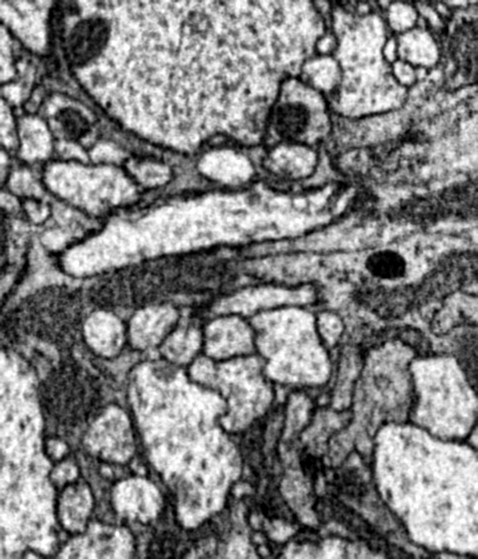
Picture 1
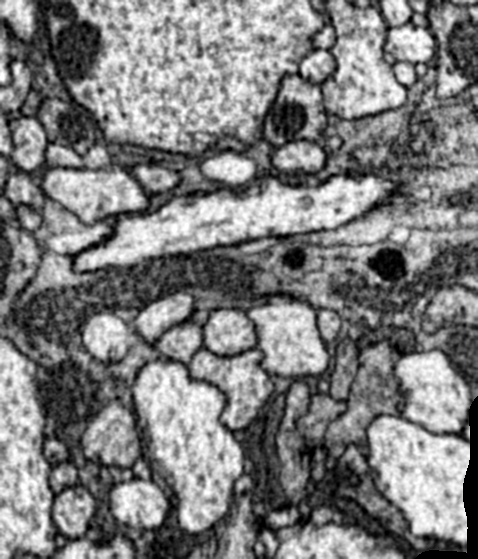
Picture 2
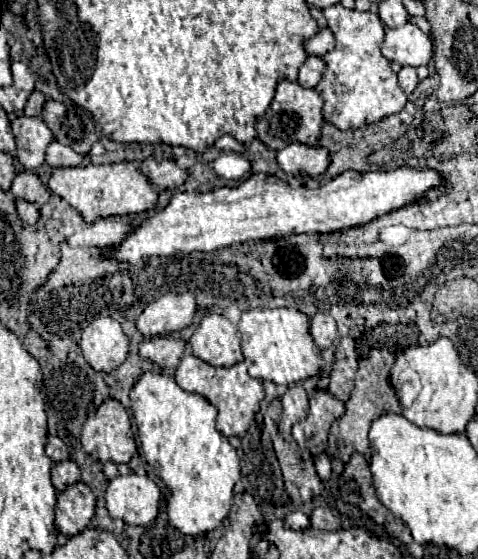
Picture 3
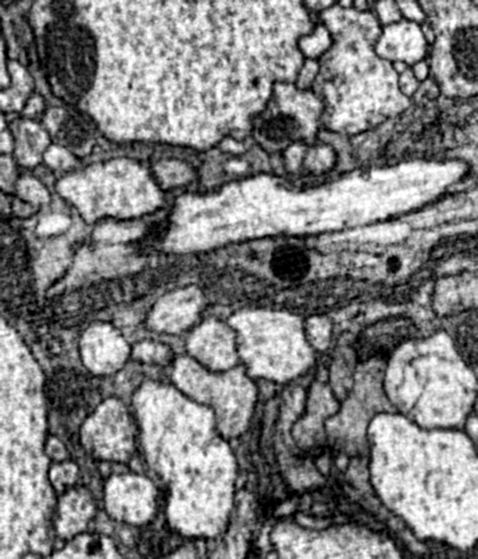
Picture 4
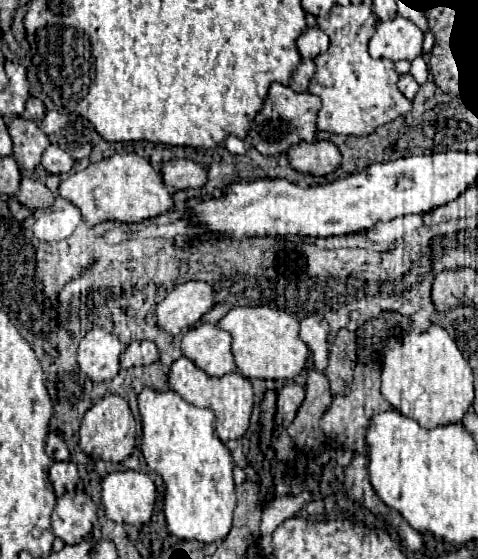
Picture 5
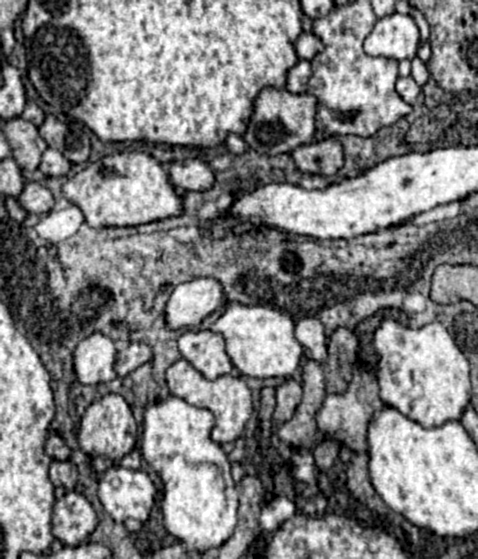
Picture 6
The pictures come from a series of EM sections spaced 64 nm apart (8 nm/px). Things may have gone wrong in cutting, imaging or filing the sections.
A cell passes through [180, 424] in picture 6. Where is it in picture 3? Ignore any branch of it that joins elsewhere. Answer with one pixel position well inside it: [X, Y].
[176, 430]

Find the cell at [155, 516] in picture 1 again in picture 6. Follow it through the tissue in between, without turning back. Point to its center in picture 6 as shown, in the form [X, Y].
[126, 493]

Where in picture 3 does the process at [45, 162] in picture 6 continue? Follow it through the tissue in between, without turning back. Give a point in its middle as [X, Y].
[58, 155]

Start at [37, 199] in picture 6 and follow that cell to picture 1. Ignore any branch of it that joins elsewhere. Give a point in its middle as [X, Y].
[21, 182]

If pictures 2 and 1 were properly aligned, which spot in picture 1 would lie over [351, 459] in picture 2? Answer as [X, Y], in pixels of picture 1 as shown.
[354, 467]

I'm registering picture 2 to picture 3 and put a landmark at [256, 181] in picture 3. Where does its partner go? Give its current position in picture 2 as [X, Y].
[260, 181]

